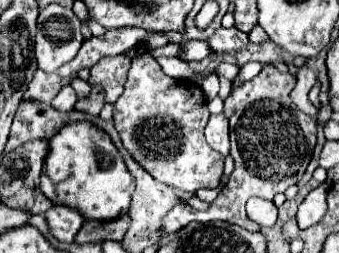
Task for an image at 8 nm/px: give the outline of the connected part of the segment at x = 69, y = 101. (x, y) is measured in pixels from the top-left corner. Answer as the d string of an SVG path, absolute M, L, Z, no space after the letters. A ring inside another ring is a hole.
M72 85L64 87L56 99L52 99L52 105L58 109L58 111L70 111L74 109L74 103L76 103L76 91L72 89Z

